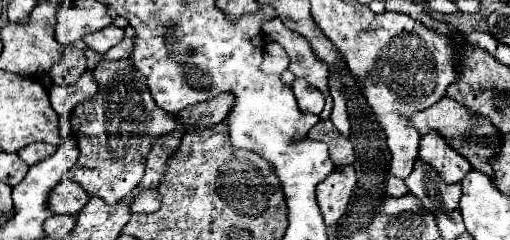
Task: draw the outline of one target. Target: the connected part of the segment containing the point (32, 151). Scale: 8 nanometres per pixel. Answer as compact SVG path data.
M33 141L29 143L27 147L21 149L21 159L27 163L27 165L35 165L43 159L47 159L49 155L53 155L57 149L57 145L51 145L51 143L45 143L45 141Z

